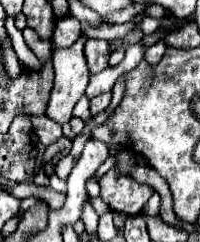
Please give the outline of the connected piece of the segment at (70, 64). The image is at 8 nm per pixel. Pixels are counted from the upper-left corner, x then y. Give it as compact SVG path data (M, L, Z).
M85 34L71 48L55 48L53 66L55 66L55 88L51 92L51 100L47 106L47 116L59 124L69 122L73 106L83 96L89 84L89 68L85 66L83 42Z

